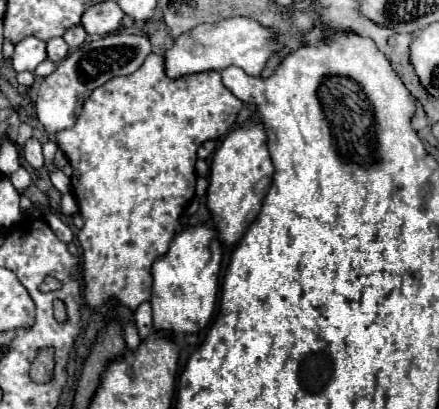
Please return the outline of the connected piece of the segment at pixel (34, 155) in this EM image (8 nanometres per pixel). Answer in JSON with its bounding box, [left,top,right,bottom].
[23,137,43,169]

